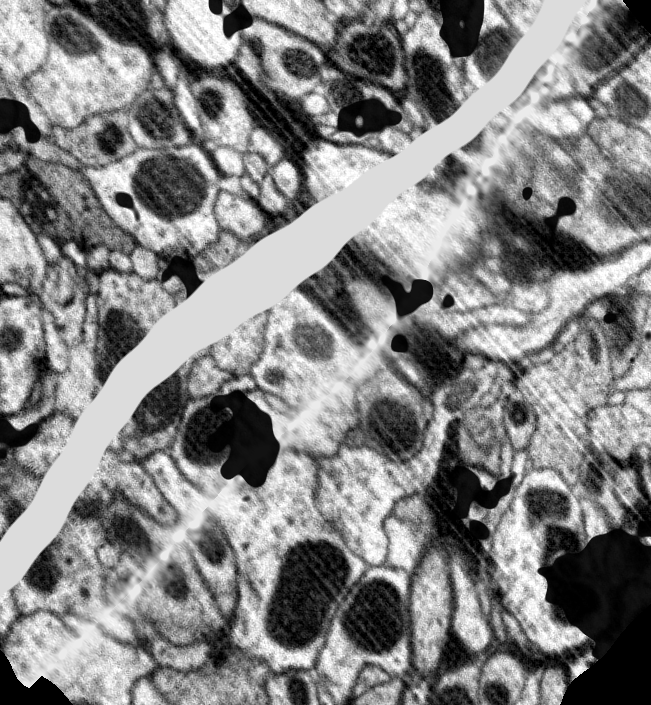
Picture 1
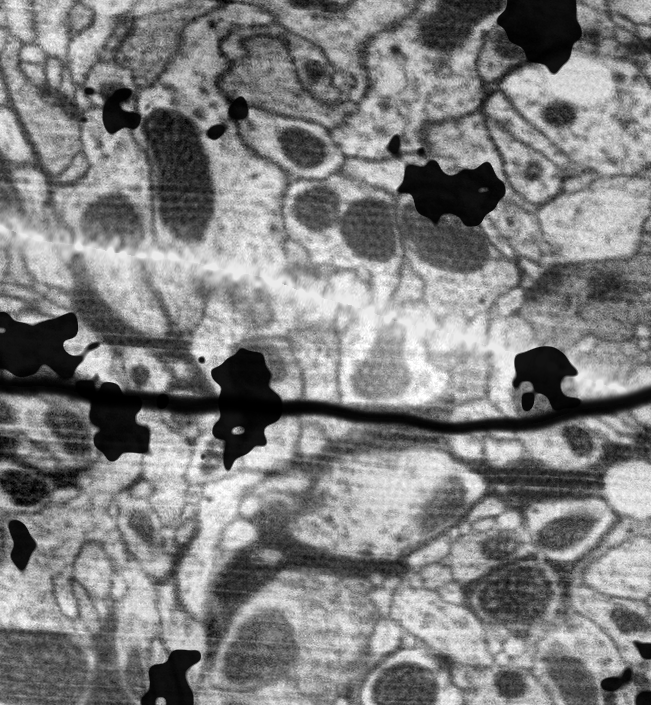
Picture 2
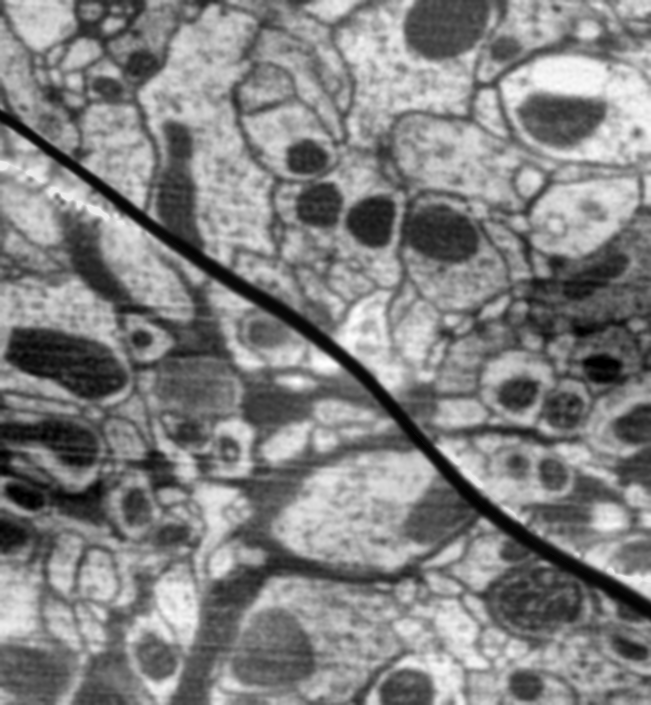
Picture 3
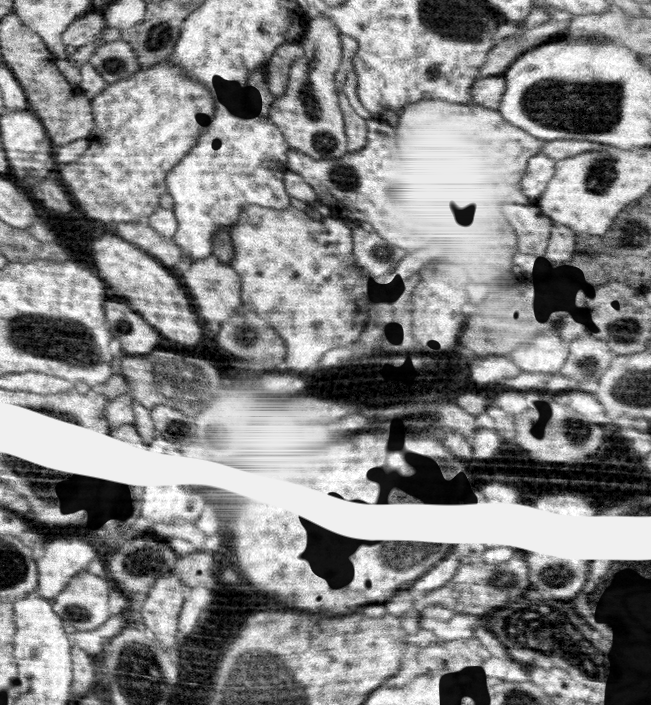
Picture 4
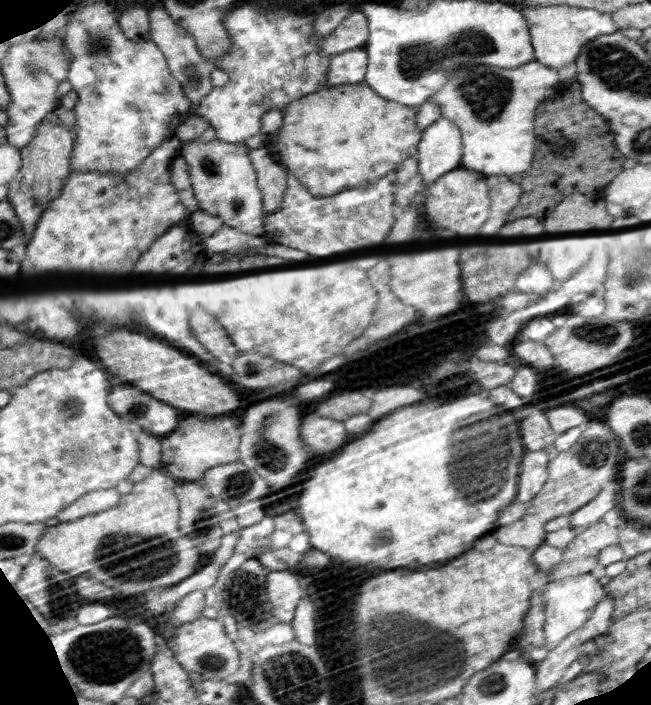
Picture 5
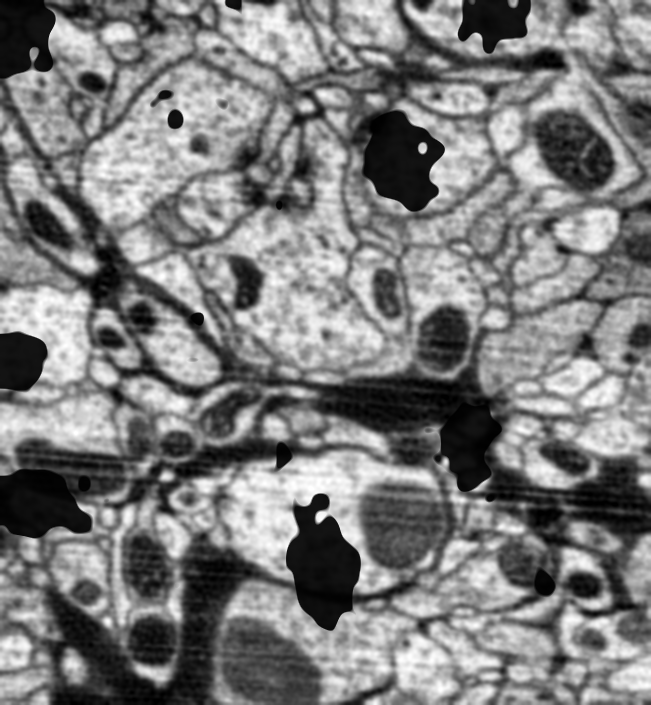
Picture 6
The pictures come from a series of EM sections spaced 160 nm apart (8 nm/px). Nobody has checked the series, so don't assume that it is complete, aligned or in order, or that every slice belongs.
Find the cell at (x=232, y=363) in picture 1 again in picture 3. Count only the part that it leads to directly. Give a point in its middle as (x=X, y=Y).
(x=415, y=334)

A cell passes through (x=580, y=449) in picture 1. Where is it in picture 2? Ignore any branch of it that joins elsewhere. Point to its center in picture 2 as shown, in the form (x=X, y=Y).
(x=167, y=456)

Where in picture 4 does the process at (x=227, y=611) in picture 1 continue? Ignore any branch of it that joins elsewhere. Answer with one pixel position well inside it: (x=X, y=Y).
(x=310, y=118)

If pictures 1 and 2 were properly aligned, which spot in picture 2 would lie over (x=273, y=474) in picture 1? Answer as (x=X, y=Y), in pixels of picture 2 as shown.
(x=282, y=233)

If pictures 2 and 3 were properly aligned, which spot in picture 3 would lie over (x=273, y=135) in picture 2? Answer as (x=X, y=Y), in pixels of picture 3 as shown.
(x=268, y=135)

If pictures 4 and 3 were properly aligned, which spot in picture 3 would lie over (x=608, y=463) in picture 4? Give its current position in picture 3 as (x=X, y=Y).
(x=584, y=505)

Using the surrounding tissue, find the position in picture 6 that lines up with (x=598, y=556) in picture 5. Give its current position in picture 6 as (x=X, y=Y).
(x=477, y=656)

